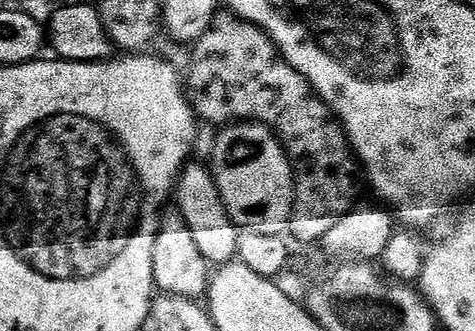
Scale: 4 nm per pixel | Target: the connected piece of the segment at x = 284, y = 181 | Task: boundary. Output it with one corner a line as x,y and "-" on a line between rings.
235,123
225,126
216,139
212,172
224,207
239,230
260,235
282,235
289,230
290,217
294,214
294,170
281,141
267,125

